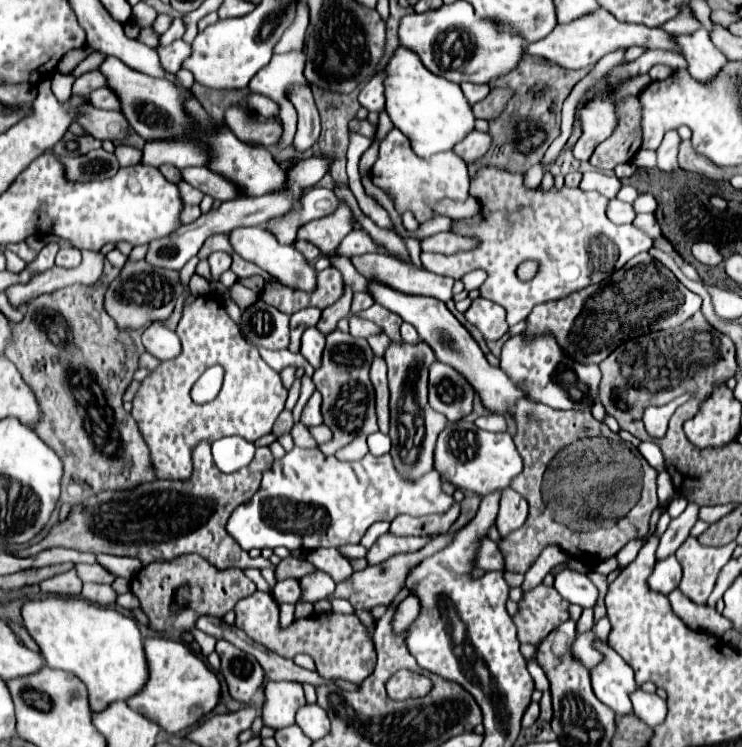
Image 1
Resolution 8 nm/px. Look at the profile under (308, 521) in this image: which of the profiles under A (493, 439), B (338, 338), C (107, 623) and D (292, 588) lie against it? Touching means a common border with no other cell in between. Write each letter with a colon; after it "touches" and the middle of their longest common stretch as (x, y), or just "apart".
A: touches (438, 472)
B: touches (324, 451)
C: apart
D: apart

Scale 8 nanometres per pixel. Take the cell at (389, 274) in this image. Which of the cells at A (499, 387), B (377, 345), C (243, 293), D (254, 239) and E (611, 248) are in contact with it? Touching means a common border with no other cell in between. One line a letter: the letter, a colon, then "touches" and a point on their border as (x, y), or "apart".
A: touches (404, 291)
B: apart
C: apart
D: apart
E: touches (436, 273)

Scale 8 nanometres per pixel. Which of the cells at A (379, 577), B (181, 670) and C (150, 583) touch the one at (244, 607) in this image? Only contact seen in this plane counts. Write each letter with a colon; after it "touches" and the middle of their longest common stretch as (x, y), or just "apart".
A: touches (362, 625)
B: apart
C: touches (243, 597)

